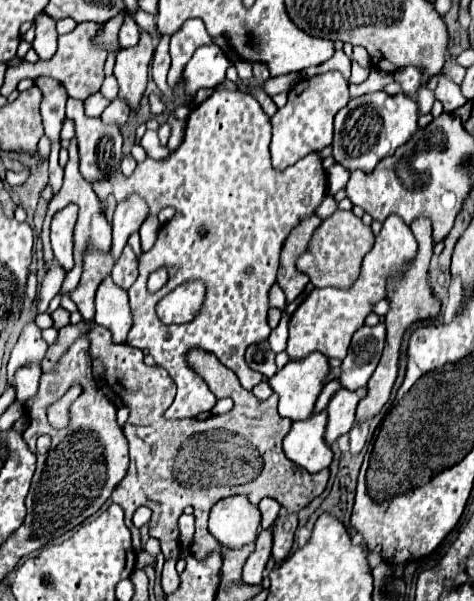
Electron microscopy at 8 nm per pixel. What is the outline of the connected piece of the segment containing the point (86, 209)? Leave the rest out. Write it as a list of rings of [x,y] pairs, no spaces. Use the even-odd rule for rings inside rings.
[[[73,138],[71,144],[69,144],[69,162],[67,162],[67,166],[65,166],[63,188],[61,188],[59,194],[53,196],[53,200],[49,202],[49,210],[47,210],[45,224],[43,224],[43,232],[41,232],[43,244],[47,244],[47,234],[49,234],[49,220],[51,220],[51,216],[53,216],[57,210],[65,208],[69,202],[75,202],[75,204],[79,206],[79,222],[77,222],[77,234],[75,234],[75,266],[73,266],[73,270],[67,272],[61,292],[71,292],[71,290],[79,284],[79,278],[81,278],[81,264],[83,264],[83,254],[85,254],[85,252],[109,252],[109,248],[111,248],[111,224],[105,220],[105,214],[101,212],[101,200],[99,200],[97,194],[93,192],[91,184],[85,182],[85,178],[83,178],[81,172],[79,172],[77,138]]]

